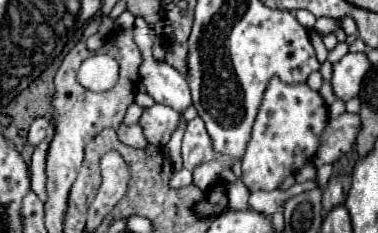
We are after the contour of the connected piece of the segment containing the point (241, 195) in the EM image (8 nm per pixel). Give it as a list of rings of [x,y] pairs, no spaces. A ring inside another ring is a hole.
[[[232,186],[228,188],[228,206],[226,210],[246,210],[248,208],[248,188],[246,186]]]

